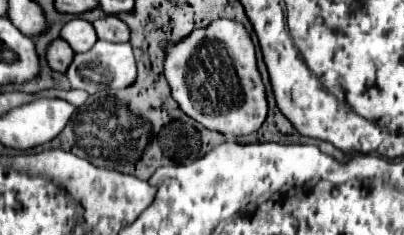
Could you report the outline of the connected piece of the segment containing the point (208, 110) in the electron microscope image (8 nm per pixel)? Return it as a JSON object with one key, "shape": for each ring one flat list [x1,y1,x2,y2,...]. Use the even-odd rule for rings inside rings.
{"shape":[[213,21,209,27,197,29,183,41,169,45,165,55,165,77,171,85,171,95,179,103,179,107,191,119,199,121,203,127,211,131,219,131,223,135,249,135,255,133,267,117,267,99,261,75,257,71,255,45,245,27,237,21]]}

